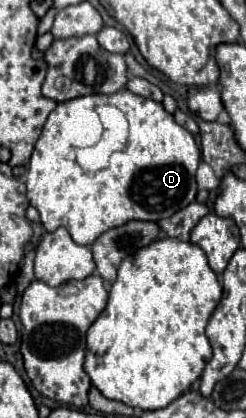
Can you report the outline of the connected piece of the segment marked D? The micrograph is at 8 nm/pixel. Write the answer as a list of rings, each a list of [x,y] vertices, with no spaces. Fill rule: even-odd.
[[[128,89],[111,95],[93,93],[58,103],[48,115],[28,163],[26,197],[38,209],[48,233],[66,227],[78,245],[90,247],[104,231],[126,221],[160,221],[190,205],[198,191],[194,179],[198,163],[200,149],[194,137],[166,113],[162,103],[134,95]],[[104,105],[118,107],[126,113],[126,147],[108,157],[106,169],[90,173],[78,165],[76,149],[92,147],[100,141],[104,125],[98,107]]]

